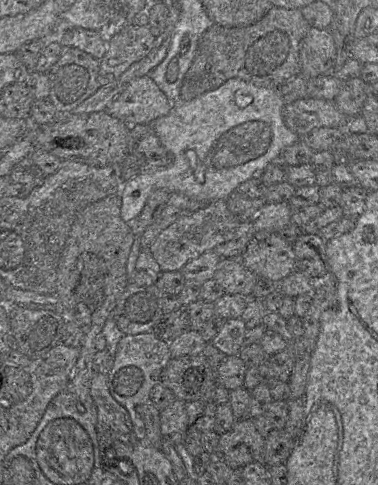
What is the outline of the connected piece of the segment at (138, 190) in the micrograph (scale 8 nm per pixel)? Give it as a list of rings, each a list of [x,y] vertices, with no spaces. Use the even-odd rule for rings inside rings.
[[[238,78],[229,79],[220,87],[209,90],[191,101],[173,103],[172,110],[167,115],[150,124],[161,144],[173,155],[173,160],[166,167],[145,171],[123,182],[119,192],[123,221],[133,224],[150,194],[158,189],[181,193],[191,199],[210,203],[226,200],[241,183],[253,177],[260,177],[260,173],[269,164],[280,158],[286,147],[300,140],[300,137],[284,124],[284,105],[278,88],[265,88]]]

